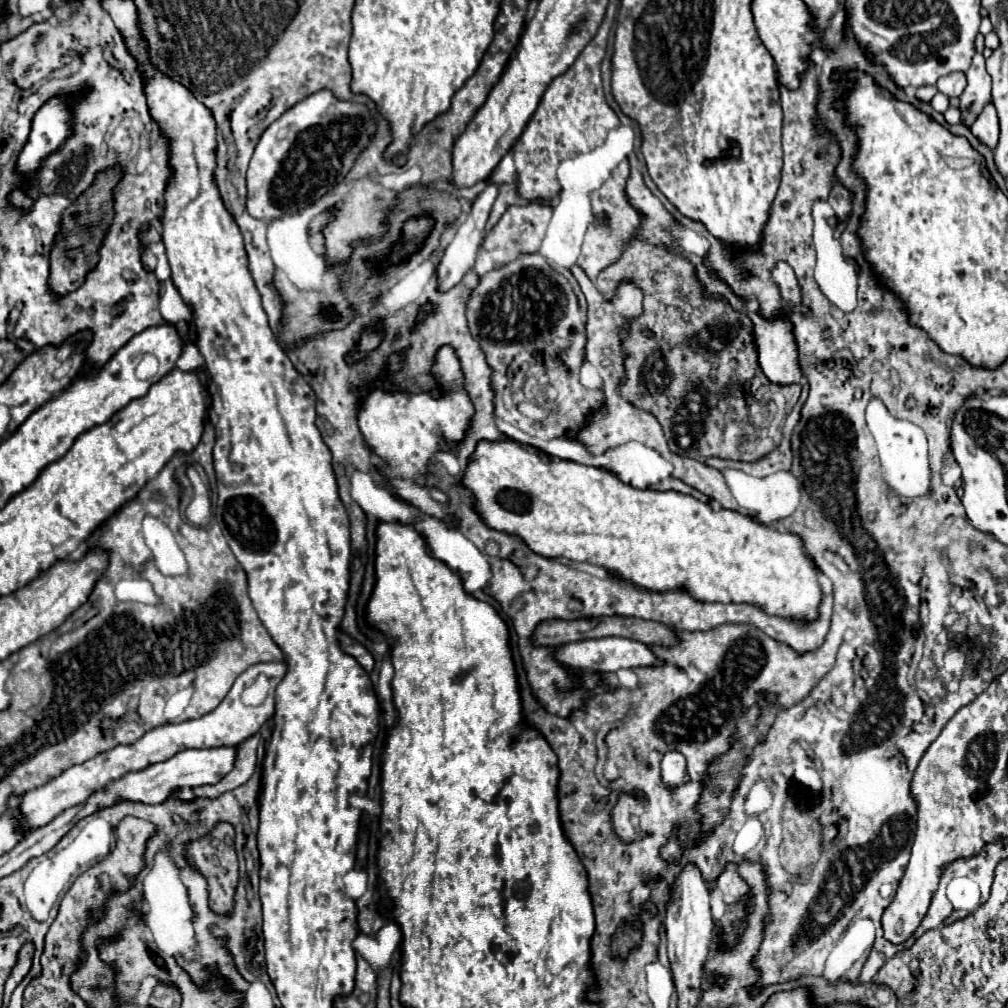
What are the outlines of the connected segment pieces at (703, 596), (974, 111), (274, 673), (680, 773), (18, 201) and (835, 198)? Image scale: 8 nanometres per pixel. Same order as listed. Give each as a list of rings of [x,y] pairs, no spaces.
[[[503,438],[503,440],[495,440],[495,442],[479,440],[477,448],[471,454],[471,460],[465,468],[461,484],[463,484],[463,488],[471,490],[473,498],[475,498],[473,510],[479,514],[479,518],[489,528],[519,536],[533,552],[537,552],[545,558],[563,556],[563,558],[569,558],[569,560],[589,562],[589,564],[605,568],[609,574],[621,576],[623,580],[627,580],[627,582],[631,582],[639,588],[653,590],[653,592],[663,592],[663,590],[673,590],[673,588],[687,588],[691,592],[691,596],[701,600],[701,602],[747,602],[747,604],[755,604],[755,606],[763,608],[767,614],[775,614],[775,616],[783,616],[783,618],[797,618],[797,620],[815,620],[817,618],[817,608],[819,608],[819,602],[821,602],[821,586],[817,582],[815,562],[805,552],[801,538],[795,536],[795,534],[781,534],[777,530],[769,530],[769,528],[753,522],[749,516],[745,516],[741,512],[723,510],[723,508],[713,510],[709,504],[699,502],[693,496],[679,494],[679,492],[657,492],[657,490],[649,490],[649,488],[647,490],[631,488],[629,484],[623,484],[617,476],[609,474],[603,468],[585,466],[585,464],[577,464],[577,462],[571,462],[571,460],[555,460],[555,458],[549,458],[545,462],[539,452],[529,452],[523,444],[519,444],[511,438]]]
[[[977,34],[975,38],[975,56],[973,56],[973,64],[971,68],[965,72],[967,76],[967,86],[963,90],[963,94],[959,96],[961,104],[961,114],[963,114],[963,122],[967,126],[973,124],[973,120],[979,116],[979,112],[983,110],[983,106],[987,102],[991,102],[991,76],[985,70],[985,42],[983,42],[983,34]]]
[[[285,662],[253,664],[235,680],[229,694],[213,712],[181,724],[157,726],[145,732],[135,744],[119,744],[107,752],[101,752],[91,760],[85,760],[83,764],[75,764],[67,768],[67,772],[61,772],[59,776],[55,776],[55,780],[43,784],[43,788],[35,788],[27,792],[21,804],[21,812],[27,816],[29,826],[33,830],[45,826],[61,810],[85,802],[95,790],[101,790],[109,780],[119,780],[119,776],[125,776],[127,772],[135,772],[139,768],[145,768],[147,764],[163,762],[181,750],[209,748],[209,746],[237,746],[243,740],[251,738],[275,714],[275,690],[277,684],[283,680],[285,670],[287,670]]]
[[[667,752],[663,762],[661,762],[661,772],[663,780],[669,786],[679,786],[683,782],[689,782],[687,770],[685,770],[685,758],[679,752]]]
[[[15,190],[15,192],[9,196],[9,202],[11,202],[13,206],[17,206],[17,208],[23,208],[23,210],[31,210],[31,206],[33,206],[33,200],[31,200],[25,192],[21,192],[21,190]]]
[[[835,184],[831,188],[831,194],[829,194],[827,202],[835,210],[835,216],[837,216],[839,222],[843,222],[847,218],[847,214],[851,212],[851,194],[843,186],[839,186],[839,184]]]

